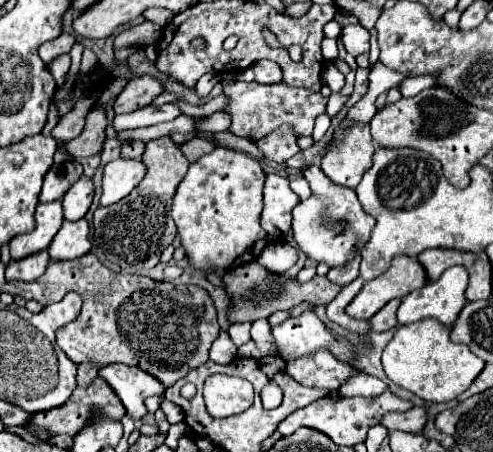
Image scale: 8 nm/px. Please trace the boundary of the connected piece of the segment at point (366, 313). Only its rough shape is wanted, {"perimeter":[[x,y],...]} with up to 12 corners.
{"perimeter":[[394,257],[392,267],[368,281],[346,313],[370,319],[392,299],[428,283],[412,257]]}

